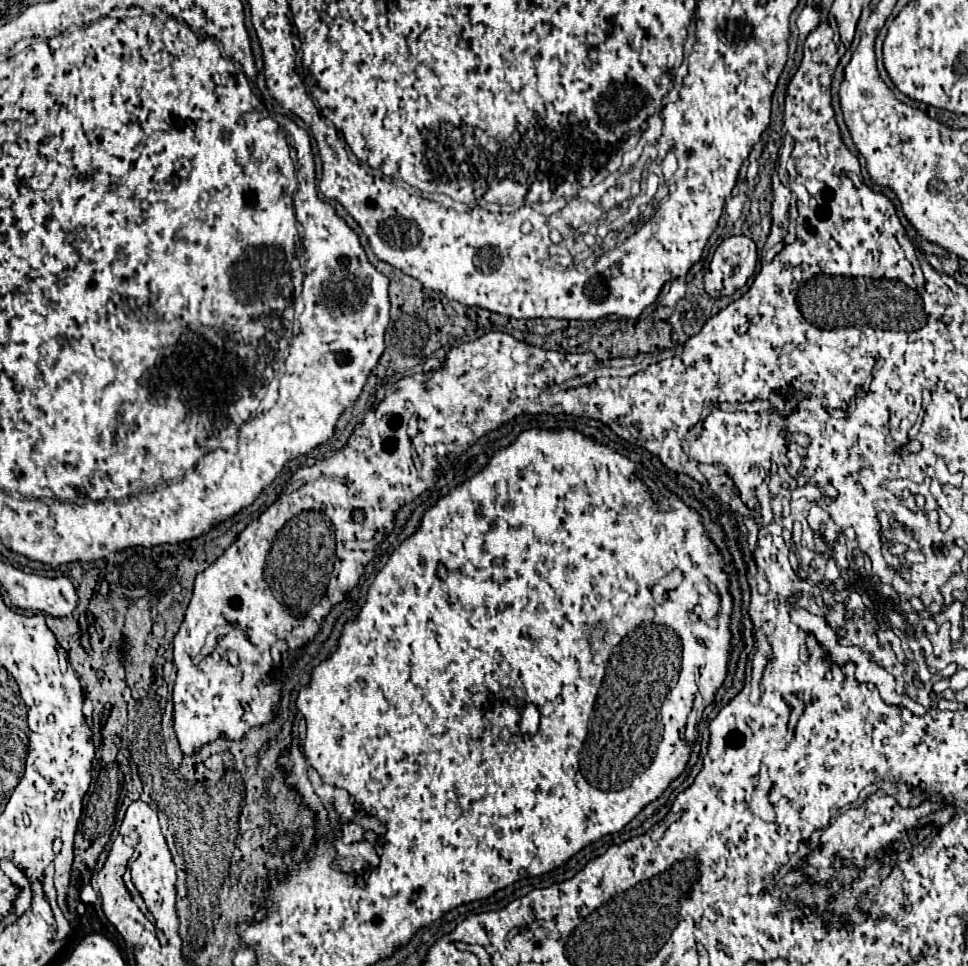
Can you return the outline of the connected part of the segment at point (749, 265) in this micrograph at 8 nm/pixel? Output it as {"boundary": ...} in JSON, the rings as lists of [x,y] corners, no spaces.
{"boundary":[[[738,235],[724,239],[704,275],[706,293],[712,297],[728,297],[744,287],[756,267],[756,245],[750,237]]]}

